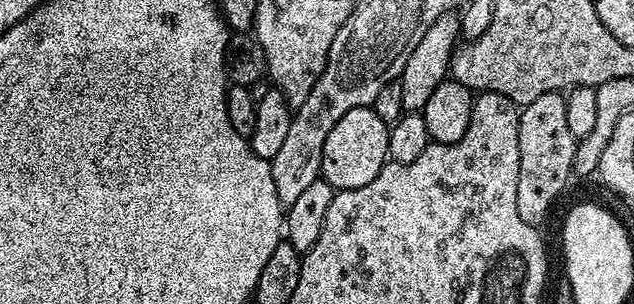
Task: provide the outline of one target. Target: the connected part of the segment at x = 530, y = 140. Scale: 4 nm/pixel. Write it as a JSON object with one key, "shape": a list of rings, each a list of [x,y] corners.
{"shape":[[[544,92],[535,98],[535,102],[524,105],[520,109],[519,118],[519,190],[515,194],[515,203],[519,206],[519,218],[523,222],[534,226],[541,223],[549,216],[553,203],[561,196],[569,176],[574,175],[573,159],[577,149],[578,137],[571,134],[567,126],[567,110],[565,109],[565,96],[561,92]]]}

